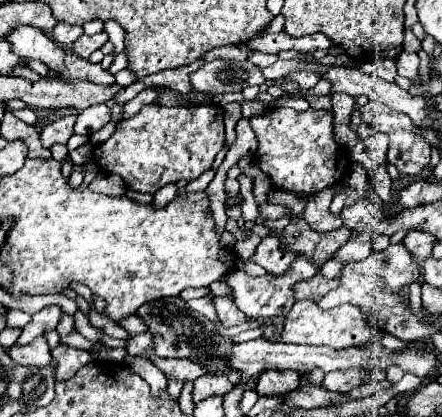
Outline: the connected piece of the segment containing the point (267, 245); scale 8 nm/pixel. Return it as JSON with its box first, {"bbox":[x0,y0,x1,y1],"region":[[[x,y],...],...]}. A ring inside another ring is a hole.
{"bbox":[247,235,295,275],"region":[[[267,235],[267,237],[261,241],[257,253],[255,253],[251,259],[247,259],[247,261],[257,263],[268,273],[280,275],[287,271],[289,263],[291,263],[293,259],[295,259],[295,253],[285,253],[285,255],[283,255],[283,251],[279,249],[277,237]]]}

